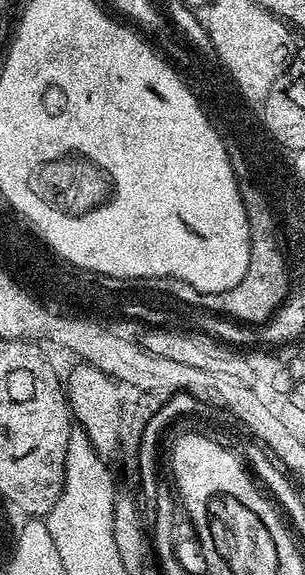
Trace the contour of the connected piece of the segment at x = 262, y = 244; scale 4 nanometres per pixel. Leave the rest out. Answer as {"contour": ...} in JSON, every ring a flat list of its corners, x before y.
{"contour":[[241,188,240,197,250,226,250,266,246,266,246,274,242,274,242,282,238,282,238,286,222,292,220,308,244,319,259,319,276,308,276,300,284,296,284,268,280,268,280,256,276,256,272,220,268,220,268,208,264,208,264,200,260,200,252,188]]}

